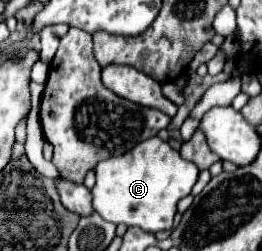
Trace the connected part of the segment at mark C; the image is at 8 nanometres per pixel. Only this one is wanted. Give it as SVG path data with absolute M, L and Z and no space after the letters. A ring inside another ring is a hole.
M151 137L121 157L103 159L97 163L95 175L97 181L91 189L93 209L105 221L125 223L157 233L161 229L173 227L177 203L181 197L189 195L197 181L199 169L191 161L185 161L177 151L173 151L169 143L161 141L159 137Z

